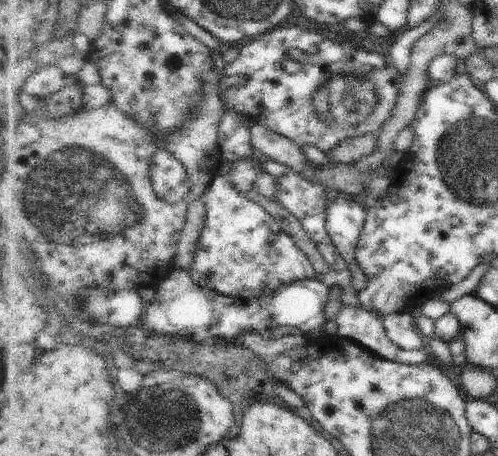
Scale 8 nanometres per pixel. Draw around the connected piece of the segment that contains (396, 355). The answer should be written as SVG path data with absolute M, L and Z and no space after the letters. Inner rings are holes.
M345 306L339 315L340 336L363 344L367 349L391 361L417 365L434 361L430 350L408 350L396 344L386 330L385 318L364 306Z

